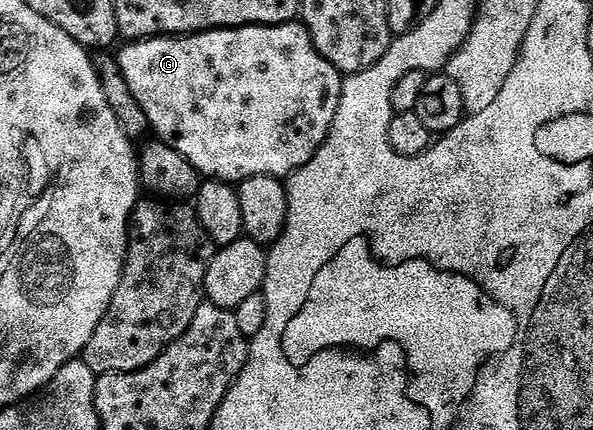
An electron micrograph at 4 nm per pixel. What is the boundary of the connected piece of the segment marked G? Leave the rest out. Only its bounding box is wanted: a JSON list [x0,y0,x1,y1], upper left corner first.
[118,21,344,184]

